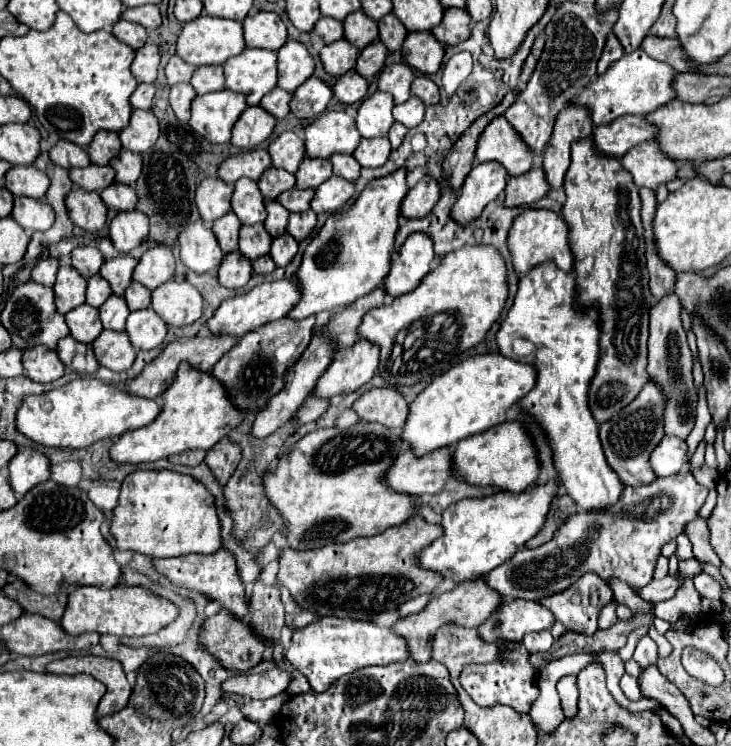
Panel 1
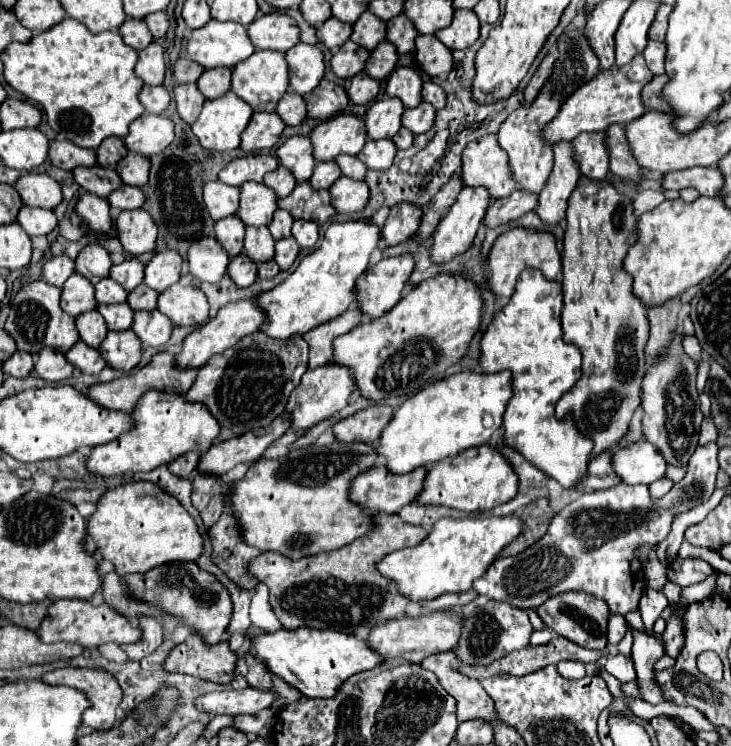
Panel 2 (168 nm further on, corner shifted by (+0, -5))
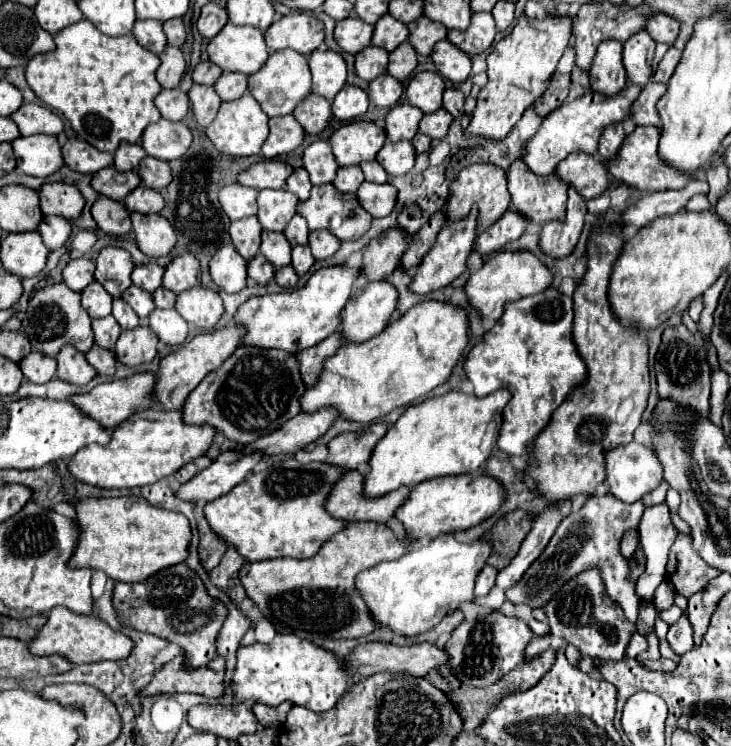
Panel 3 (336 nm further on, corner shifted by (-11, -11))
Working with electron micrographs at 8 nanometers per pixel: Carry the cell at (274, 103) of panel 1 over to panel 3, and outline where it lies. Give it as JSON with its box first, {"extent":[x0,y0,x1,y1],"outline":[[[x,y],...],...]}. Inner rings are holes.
{"extent":[294,93,332,133],"outline":[[[310,93],[300,107],[296,107],[294,117],[306,129],[306,133],[320,133],[332,119],[332,103],[322,95]]]}

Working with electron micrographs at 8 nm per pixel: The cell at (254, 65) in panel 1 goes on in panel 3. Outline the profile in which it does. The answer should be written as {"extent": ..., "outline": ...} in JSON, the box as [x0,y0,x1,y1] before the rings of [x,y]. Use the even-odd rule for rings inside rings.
{"extent":[248,49,312,117],"outline":[[[292,49],[274,51],[268,57],[268,63],[264,63],[264,67],[256,71],[256,75],[248,75],[248,91],[260,103],[262,111],[268,117],[290,115],[294,107],[310,93],[310,85],[312,85],[312,75],[310,75],[308,59]]]}

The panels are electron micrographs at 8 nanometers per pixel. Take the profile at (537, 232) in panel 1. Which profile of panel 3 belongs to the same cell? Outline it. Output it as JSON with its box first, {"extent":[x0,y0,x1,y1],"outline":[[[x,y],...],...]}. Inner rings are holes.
{"extent":[464,251,552,319],"outline":[[[516,251],[516,253],[496,253],[494,257],[488,257],[476,273],[470,275],[470,279],[464,283],[464,293],[470,301],[470,305],[484,317],[484,319],[500,319],[502,307],[508,301],[518,301],[522,297],[540,293],[544,287],[552,285],[552,273],[528,251]]]}

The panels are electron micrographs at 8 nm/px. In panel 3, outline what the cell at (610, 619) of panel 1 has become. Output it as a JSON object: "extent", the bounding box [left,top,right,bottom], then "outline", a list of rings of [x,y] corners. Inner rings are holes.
{"extent":[626,633,648,657],"outline":[[[634,633],[634,635],[632,635],[632,641],[630,641],[630,645],[628,645],[626,655],[628,655],[628,657],[638,657],[638,655],[644,653],[646,649],[648,649],[646,639],[644,639],[640,633]]]}

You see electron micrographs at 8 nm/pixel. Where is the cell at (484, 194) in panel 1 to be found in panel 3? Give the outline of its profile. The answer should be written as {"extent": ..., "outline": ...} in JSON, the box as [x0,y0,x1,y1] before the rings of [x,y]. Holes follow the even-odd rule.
{"extent":[408,211,478,295],"outline":[[[472,211],[472,215],[466,219],[466,221],[460,221],[460,223],[450,223],[446,227],[440,229],[438,237],[436,237],[436,243],[432,245],[432,249],[424,255],[420,267],[418,267],[418,273],[414,275],[414,279],[410,281],[408,289],[416,295],[426,295],[426,293],[432,293],[436,289],[442,289],[446,285],[450,285],[456,277],[460,277],[464,271],[466,271],[466,259],[468,255],[472,253],[472,245],[474,245],[474,239],[478,235],[478,227],[476,227],[476,211]]]}

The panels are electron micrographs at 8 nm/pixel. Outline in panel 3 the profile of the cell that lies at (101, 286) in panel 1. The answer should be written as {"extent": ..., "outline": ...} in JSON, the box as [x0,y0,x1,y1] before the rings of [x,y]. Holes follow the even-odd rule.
{"extent":[122,285,156,323],"outline":[[[130,285],[130,287],[124,291],[122,299],[138,313],[138,317],[140,317],[142,323],[146,323],[148,315],[156,309],[156,305],[154,305],[154,301],[152,301],[152,295],[150,295],[148,291],[142,291],[142,289],[136,287],[136,285]]]}

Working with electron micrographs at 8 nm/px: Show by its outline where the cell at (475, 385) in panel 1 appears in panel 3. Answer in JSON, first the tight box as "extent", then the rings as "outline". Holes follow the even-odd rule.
{"extent":[364,389,510,497],"outline":[[[500,389],[494,391],[486,397],[474,397],[474,395],[466,395],[460,391],[452,391],[440,397],[432,397],[426,399],[420,405],[412,405],[408,407],[402,417],[388,427],[386,435],[380,439],[380,443],[376,443],[372,457],[368,461],[370,471],[364,475],[364,497],[380,497],[386,495],[398,487],[414,487],[426,479],[434,479],[434,477],[444,477],[444,475],[464,475],[464,473],[472,473],[478,471],[480,465],[490,457],[492,447],[498,439],[498,431],[500,431],[500,423],[502,423],[502,415],[500,411],[506,407],[510,395],[508,391]]]}

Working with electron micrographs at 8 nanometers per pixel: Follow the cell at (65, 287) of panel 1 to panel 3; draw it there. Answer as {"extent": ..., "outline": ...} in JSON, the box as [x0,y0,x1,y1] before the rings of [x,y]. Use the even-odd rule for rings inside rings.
{"extent":[82,281,112,319],"outline":[[[94,281],[82,291],[82,307],[92,319],[108,317],[112,311],[112,297],[98,281]]]}

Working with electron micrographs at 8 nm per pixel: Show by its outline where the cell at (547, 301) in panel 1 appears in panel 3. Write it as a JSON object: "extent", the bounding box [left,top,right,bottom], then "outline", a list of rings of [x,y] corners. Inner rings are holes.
{"extent":[464,287,584,455],"outline":[[[548,287],[536,295],[524,297],[520,301],[512,301],[504,305],[504,317],[496,321],[496,325],[484,333],[482,341],[474,345],[464,361],[464,373],[468,381],[474,385],[474,395],[482,397],[484,393],[492,393],[498,389],[508,389],[512,399],[508,407],[502,411],[502,429],[496,445],[508,455],[528,455],[528,443],[536,439],[536,435],[550,423],[552,413],[558,405],[568,397],[568,391],[584,381],[584,363],[578,357],[578,351],[572,343],[572,299],[560,293],[554,287]]]}

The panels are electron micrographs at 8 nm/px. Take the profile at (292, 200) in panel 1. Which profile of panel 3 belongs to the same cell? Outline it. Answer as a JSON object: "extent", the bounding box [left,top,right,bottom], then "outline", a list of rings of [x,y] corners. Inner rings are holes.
{"extent":[298,185,372,241],"outline":[[[316,185],[312,187],[312,195],[308,201],[298,203],[298,213],[308,221],[310,231],[326,229],[336,235],[340,241],[360,239],[372,225],[372,215],[358,203],[356,195],[340,193],[334,185]]]}

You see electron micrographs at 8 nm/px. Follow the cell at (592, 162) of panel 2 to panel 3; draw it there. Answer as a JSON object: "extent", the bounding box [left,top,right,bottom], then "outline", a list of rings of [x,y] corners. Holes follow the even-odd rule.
{"extent":[554,155,608,201],"outline":[[[568,155],[556,165],[554,175],[574,187],[586,201],[600,197],[608,189],[608,169],[596,155]]]}

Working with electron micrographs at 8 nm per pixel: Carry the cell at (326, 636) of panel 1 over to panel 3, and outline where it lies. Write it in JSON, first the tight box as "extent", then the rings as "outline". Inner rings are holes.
{"extent":[232,635,352,713],"outline":[[[276,635],[270,643],[240,645],[236,651],[236,669],[232,675],[232,703],[262,703],[278,707],[284,701],[306,707],[314,713],[330,711],[344,691],[352,685],[352,679],[340,671],[340,661],[326,649],[294,635]]]}

